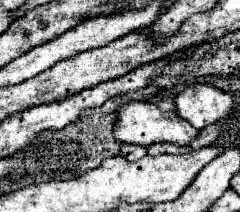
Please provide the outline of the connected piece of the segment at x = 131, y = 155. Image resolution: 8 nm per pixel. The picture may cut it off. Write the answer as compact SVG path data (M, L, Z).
M122 145L122 153L128 161L138 161L146 155L146 147L136 147L136 145Z

